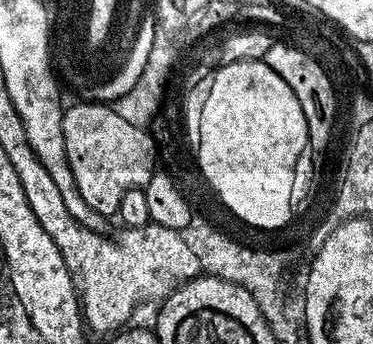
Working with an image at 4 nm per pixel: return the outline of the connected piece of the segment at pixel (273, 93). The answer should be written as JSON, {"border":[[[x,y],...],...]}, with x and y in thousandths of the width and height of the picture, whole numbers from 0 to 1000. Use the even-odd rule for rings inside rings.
{"border":[[[622,174],[601,206],[584,209],[582,227],[563,244],[542,288],[542,305],[547,311],[536,320],[536,401],[531,401],[542,477],[531,488],[534,503],[555,500],[558,520],[579,529],[584,570],[601,573],[601,587],[609,599],[622,599],[630,622],[654,622],[665,645],[697,645],[697,657],[740,657],[740,645],[761,645],[761,634],[772,634],[772,541],[783,541],[783,480],[794,474],[794,448],[804,448],[804,436],[826,424],[820,337],[810,337],[810,302],[799,302],[799,279],[777,267],[777,244],[767,244],[767,233],[756,233],[756,221],[745,221],[745,209],[735,209],[735,198],[724,198],[702,174],[684,180]]]}

